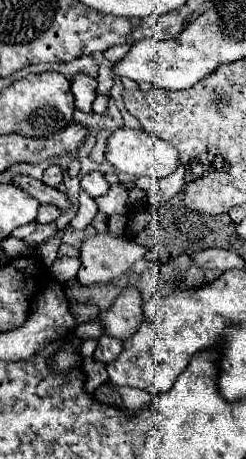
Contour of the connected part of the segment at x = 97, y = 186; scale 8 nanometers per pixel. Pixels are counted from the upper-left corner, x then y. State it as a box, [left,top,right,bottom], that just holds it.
[81,171,109,199]

